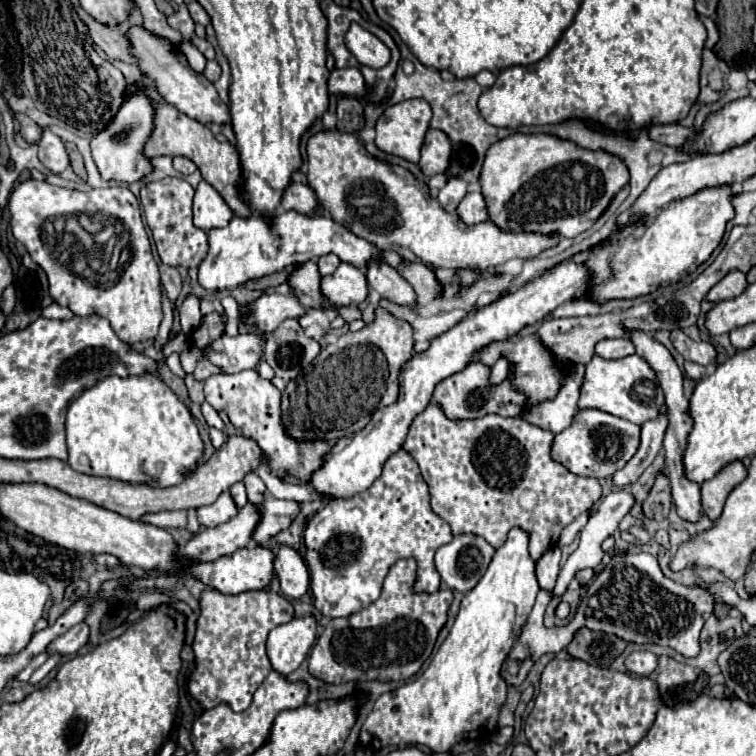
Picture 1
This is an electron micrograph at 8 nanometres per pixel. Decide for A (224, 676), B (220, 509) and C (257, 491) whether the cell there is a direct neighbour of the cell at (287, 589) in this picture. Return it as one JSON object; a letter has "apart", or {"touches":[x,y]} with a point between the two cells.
{"A":{"touches":[284,596]},"B":"apart","C":"apart"}

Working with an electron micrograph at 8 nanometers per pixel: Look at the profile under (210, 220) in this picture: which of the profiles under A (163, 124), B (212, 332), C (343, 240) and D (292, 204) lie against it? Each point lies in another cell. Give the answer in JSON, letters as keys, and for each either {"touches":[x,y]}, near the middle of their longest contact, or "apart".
{"A":{"touches":[220,196]},"B":"apart","C":{"touches":[221,227]},"D":"apart"}

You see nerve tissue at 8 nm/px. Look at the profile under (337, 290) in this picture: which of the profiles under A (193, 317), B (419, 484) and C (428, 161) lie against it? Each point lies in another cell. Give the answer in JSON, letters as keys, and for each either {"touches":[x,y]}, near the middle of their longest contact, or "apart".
{"A":"apart","B":"apart","C":"apart"}

